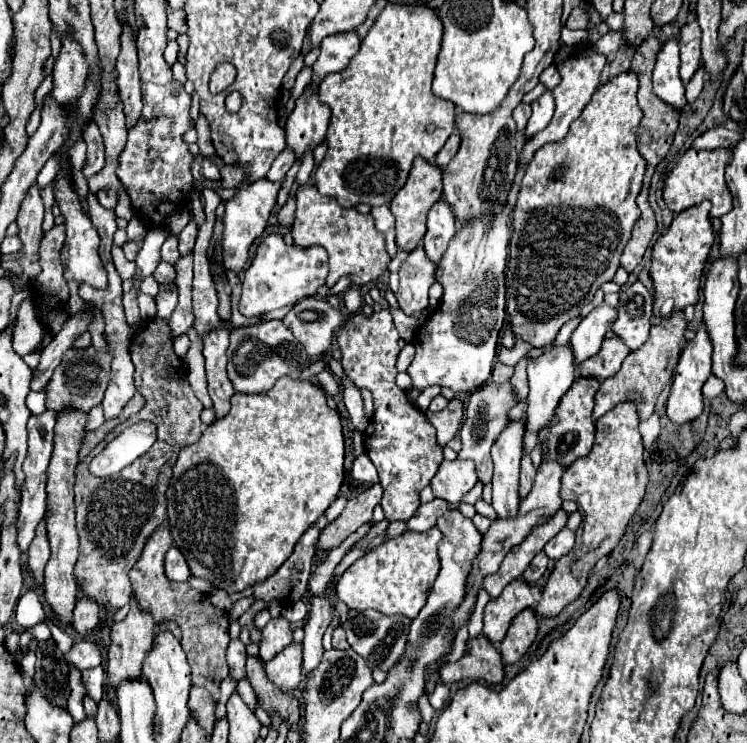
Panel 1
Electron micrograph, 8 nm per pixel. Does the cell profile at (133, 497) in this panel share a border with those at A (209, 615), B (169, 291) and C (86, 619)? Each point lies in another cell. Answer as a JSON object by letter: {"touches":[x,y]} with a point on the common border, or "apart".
{"A":{"touches":[138,559]},"B":{"touches":[159,319]},"C":{"touches":[93,599]}}

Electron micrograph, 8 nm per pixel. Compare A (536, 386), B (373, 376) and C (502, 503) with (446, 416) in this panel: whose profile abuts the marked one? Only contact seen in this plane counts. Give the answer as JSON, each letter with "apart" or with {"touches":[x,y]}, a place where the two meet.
{"A":"apart","B":{"touches":[434,428]},"C":"apart"}

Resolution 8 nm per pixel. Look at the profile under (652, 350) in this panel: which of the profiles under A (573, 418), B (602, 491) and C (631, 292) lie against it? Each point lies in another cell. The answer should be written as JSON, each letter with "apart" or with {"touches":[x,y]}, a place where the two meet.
{"A":{"touches":[593,403]},"B":{"touches":[622,402]},"C":{"touches":[643,342]}}

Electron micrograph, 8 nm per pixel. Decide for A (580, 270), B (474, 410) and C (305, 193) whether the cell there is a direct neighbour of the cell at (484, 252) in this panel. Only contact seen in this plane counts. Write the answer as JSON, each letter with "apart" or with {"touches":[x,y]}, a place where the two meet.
{"A":{"touches":[504,275]},"B":{"touches":[481,388]},"C":"apart"}

